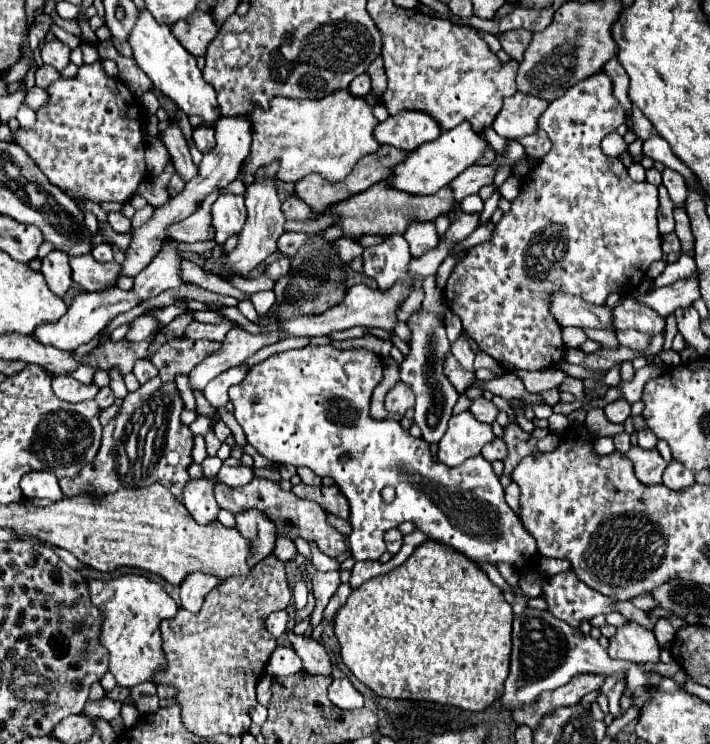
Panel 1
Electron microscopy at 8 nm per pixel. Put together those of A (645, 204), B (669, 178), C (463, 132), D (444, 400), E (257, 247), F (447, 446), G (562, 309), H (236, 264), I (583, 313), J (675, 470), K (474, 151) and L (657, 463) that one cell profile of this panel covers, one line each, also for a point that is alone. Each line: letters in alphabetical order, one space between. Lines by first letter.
A
B
C K
D
E H
F
G I
J
L

